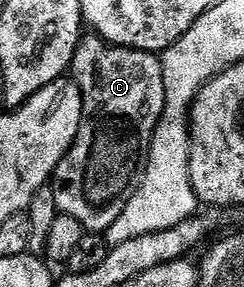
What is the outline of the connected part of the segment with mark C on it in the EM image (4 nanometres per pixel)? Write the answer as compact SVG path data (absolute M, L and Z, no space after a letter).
M85 35L77 45L71 73L81 89L82 122L73 146L65 152L65 158L52 175L51 187L55 191L58 214L66 213L71 215L71 219L79 219L81 226L90 233L104 234L111 223L123 215L127 203L131 203L135 191L139 191L145 178L155 127L163 115L163 67L156 53L142 49L122 49L96 35Z

